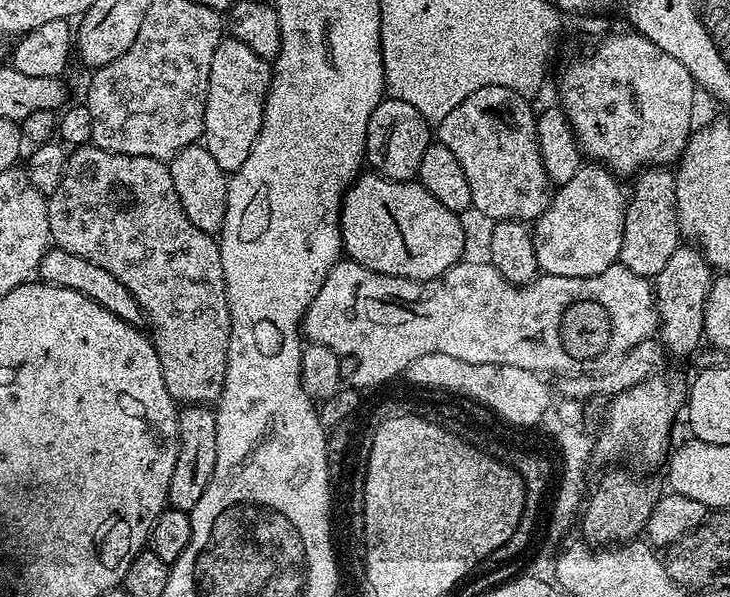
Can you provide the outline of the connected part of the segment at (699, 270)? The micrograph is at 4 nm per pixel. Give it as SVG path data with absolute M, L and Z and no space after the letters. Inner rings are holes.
M681 246L670 254L670 262L654 278L658 339L665 349L684 356L691 348L699 349L704 334L704 303L714 279L714 268L696 246Z

